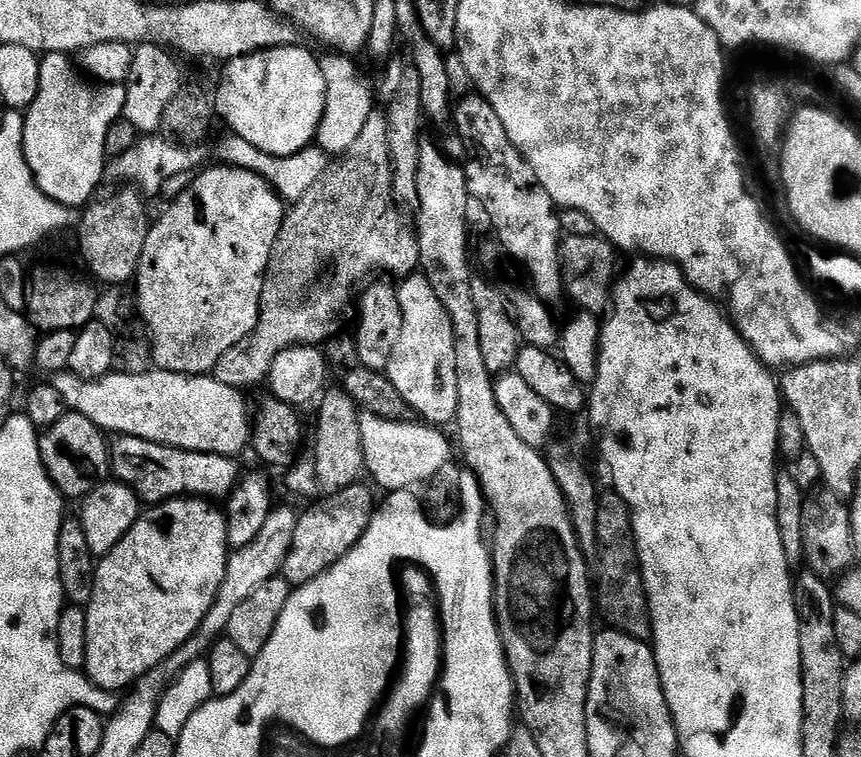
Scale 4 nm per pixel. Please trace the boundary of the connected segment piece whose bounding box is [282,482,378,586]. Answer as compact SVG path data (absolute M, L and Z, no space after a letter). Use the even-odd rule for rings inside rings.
M367 483L351 484L346 486L346 490L320 498L324 500L309 503L309 508L297 515L294 540L290 542L290 552L286 554L282 569L282 575L289 584L299 586L318 578L360 541L378 507L378 500L372 497L371 491L373 489Z

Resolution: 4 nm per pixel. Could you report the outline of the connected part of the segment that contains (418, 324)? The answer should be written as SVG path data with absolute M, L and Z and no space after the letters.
M423 274L405 276L398 284L402 306L402 334L394 346L386 375L400 397L421 421L433 426L451 425L458 410L458 374L454 374L453 316L446 309Z

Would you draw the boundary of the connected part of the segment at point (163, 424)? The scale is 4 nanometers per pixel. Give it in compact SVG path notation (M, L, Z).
M116 370L101 380L83 380L81 376L73 376L66 371L53 375L50 382L58 394L62 394L65 405L71 411L90 418L94 426L104 429L108 434L146 438L150 442L178 450L222 454L233 458L239 457L239 452L250 444L250 404L244 401L245 393L241 389L226 386L226 382L218 382L212 374L187 376L159 370L130 374Z

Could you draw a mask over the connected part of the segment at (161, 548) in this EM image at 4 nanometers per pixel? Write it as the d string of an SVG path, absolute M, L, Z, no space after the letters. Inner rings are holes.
M181 498L167 500L164 504L149 507L140 519L134 522L134 526L130 526L130 530L124 535L122 542L118 542L118 546L114 546L114 550L110 550L110 554L99 557L96 565L94 598L90 598L90 602L86 606L86 662L83 667L83 671L93 685L107 692L123 693L125 690L131 689L132 685L142 679L147 672L152 672L162 662L166 662L166 658L170 658L170 654L174 654L174 650L178 650L178 646L186 643L200 629L202 618L206 618L210 606L214 606L214 598L218 598L218 586L222 586L222 578L226 578L226 562L229 555L224 514L215 503L199 498Z

